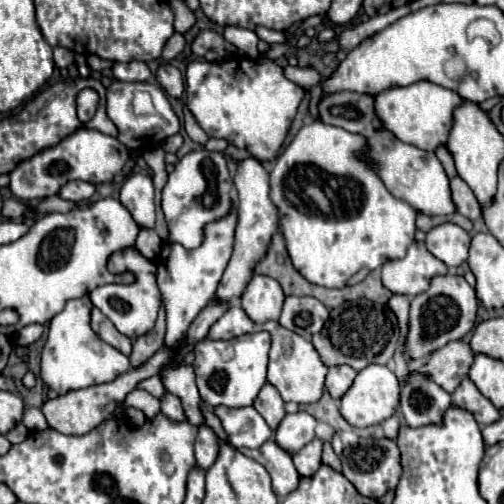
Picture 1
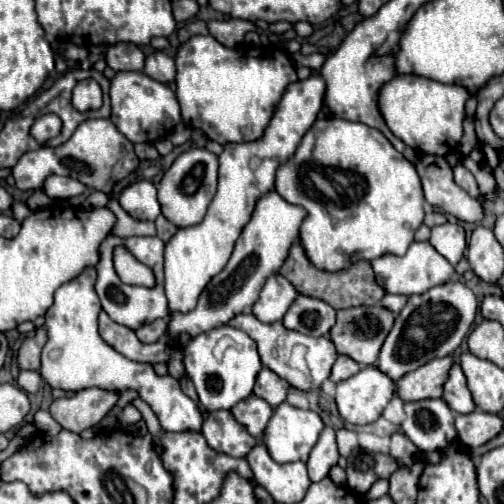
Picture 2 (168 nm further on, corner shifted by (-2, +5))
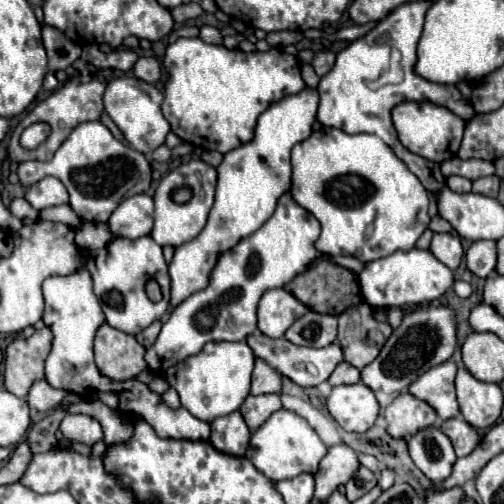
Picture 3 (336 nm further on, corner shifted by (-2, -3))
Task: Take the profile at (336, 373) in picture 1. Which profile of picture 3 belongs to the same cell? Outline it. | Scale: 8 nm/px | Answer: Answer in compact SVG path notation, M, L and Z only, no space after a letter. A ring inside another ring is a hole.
M340 362L340 364L336 366L336 370L332 372L332 376L328 378L328 382L330 382L332 386L356 384L356 382L360 382L360 370L354 368L354 366L348 364L348 362Z

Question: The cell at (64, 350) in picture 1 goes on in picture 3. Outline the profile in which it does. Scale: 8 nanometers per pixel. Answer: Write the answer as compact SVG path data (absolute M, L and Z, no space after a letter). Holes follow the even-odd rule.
M80 270L72 276L52 276L44 282L44 324L52 330L52 350L46 358L46 382L52 388L74 392L84 400L102 400L112 410L134 412L144 418L160 438L184 438L184 440L208 440L210 424L192 416L186 408L170 408L160 394L150 390L148 384L138 378L116 382L106 378L94 364L92 342L98 326L104 322L104 312L92 292L92 278L88 270Z

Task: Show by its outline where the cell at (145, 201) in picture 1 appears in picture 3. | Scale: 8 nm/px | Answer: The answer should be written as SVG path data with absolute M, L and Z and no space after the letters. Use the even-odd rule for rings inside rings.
M136 194L126 198L116 212L112 212L108 226L114 236L124 238L140 238L148 236L154 224L152 218L154 212L154 200L148 194Z

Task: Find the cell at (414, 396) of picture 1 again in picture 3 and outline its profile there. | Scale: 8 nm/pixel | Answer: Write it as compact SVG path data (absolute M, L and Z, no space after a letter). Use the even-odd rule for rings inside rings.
M428 426L408 436L408 452L414 464L432 482L444 480L456 462L456 454L450 438L440 430L440 426Z

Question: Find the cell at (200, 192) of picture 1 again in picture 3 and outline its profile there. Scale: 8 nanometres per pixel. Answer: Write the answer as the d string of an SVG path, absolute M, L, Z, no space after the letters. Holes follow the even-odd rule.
M190 160L176 170L172 170L156 188L154 202L154 228L150 236L160 246L180 246L192 238L196 238L202 228L206 226L208 212L214 204L214 188L216 188L216 168L202 162L202 160Z

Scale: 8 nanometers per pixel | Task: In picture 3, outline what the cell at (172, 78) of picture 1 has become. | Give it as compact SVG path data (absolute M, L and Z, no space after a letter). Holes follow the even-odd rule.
M152 56L148 58L140 58L136 64L134 64L134 76L148 82L148 84L156 84L162 76L162 68L160 68L160 62Z

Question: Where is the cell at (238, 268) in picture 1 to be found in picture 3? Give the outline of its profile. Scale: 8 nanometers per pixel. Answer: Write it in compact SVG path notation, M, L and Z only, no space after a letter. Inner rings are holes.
M288 194L286 202L278 202L274 214L252 236L242 238L230 252L220 256L208 288L194 292L178 304L164 322L158 340L148 348L148 366L154 374L162 374L172 364L200 352L206 342L228 340L240 342L256 330L256 306L260 296L270 288L282 288L296 272L302 272L320 256L314 248L320 236L320 222L300 208Z

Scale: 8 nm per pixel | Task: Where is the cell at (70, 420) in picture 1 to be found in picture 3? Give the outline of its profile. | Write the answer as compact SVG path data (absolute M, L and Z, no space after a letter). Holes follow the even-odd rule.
M86 414L64 416L60 430L70 442L84 442L84 444L92 446L98 440L102 440L102 426L98 424L98 420L94 420L92 416L86 416Z

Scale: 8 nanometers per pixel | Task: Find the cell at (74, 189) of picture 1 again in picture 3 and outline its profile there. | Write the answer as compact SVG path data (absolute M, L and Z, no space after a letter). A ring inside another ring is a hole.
M52 176L40 180L38 184L34 184L32 188L28 188L26 192L26 200L36 208L36 210L44 210L48 206L58 206L58 204L68 204L70 196L68 190L64 188L64 184Z

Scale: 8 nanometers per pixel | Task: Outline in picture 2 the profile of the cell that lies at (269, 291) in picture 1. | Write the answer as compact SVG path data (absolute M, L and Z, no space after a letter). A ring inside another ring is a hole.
M274 274L266 280L266 284L260 290L260 298L254 304L254 316L264 322L264 324L272 324L284 318L284 314L288 312L292 300L296 300L298 292L294 290L294 286L280 274Z

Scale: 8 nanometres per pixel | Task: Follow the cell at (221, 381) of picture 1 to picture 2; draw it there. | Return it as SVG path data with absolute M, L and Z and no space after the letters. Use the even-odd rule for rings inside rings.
M220 326L196 336L182 348L182 354L186 376L194 382L198 400L206 412L230 410L236 402L248 398L252 394L256 374L262 368L256 342L246 332L232 326Z

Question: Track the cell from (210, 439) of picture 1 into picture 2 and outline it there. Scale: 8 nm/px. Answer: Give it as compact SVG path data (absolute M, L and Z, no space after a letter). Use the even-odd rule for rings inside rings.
M230 410L210 412L202 426L202 436L210 448L234 458L244 458L258 442L240 422L236 422Z

